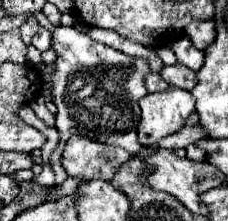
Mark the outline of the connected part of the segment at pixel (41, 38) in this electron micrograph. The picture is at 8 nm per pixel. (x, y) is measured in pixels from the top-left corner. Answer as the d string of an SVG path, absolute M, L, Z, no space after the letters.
M42 27L42 29L32 37L32 45L34 45L38 51L48 51L48 49L50 49L50 31Z

